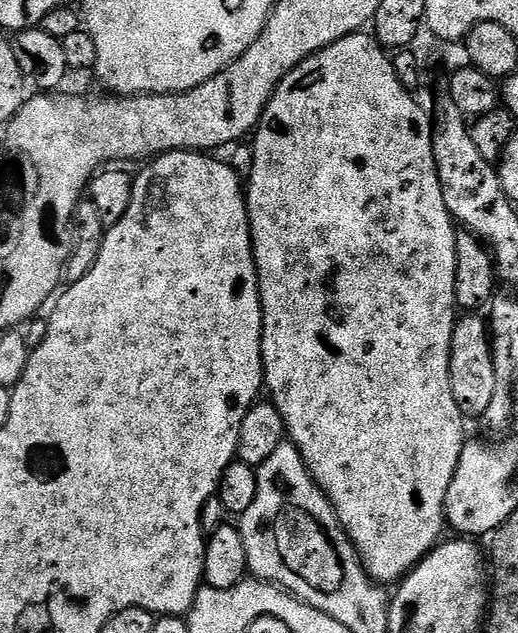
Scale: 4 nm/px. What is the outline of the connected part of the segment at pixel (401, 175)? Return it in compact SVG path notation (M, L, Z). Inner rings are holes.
M361 31L336 41L333 45L327 45L321 53L315 53L313 57L307 57L298 67L294 67L280 80L280 86L274 91L274 95L268 100L268 106L264 108L264 114L260 116L260 124L254 130L254 138L251 142L254 155L254 169L252 176L246 181L246 196L248 198L248 218L252 228L252 250L256 260L256 270L260 276L260 298L264 308L264 338L262 339L262 359L264 360L264 383L267 392L272 392L271 404L282 415L284 428L291 444L302 455L306 467L311 471L312 477L318 483L318 487L328 496L328 502L336 508L338 519L342 527L347 531L348 537L356 544L356 550L360 555L360 561L364 564L364 570L369 577L377 583L389 583L388 581L403 582L404 578L428 556L445 536L446 497L450 491L450 485L456 474L456 468L460 462L460 456L466 444L464 437L464 424L466 418L454 399L454 391L450 385L450 357L452 355L452 336L454 327L458 320L458 306L455 295L456 281L456 241L458 236L458 225L450 215L446 207L446 199L442 195L442 183L438 177L438 167L434 163L434 143L432 142L433 118L415 101L413 90L407 89L399 81L395 73L393 58L389 56L383 45L376 40L375 36Z

